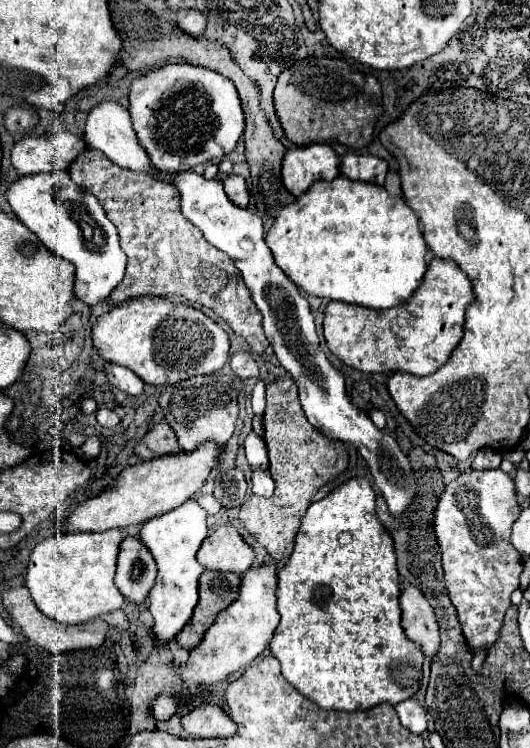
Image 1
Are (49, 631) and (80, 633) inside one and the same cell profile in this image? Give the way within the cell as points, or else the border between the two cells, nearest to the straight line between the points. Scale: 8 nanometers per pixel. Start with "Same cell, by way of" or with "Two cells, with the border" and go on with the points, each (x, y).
Same cell, by way of (79, 635)

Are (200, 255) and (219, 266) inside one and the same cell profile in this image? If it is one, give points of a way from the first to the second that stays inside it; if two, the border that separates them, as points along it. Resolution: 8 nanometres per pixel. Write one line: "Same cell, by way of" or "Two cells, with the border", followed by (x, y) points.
Same cell, by way of (211, 259)

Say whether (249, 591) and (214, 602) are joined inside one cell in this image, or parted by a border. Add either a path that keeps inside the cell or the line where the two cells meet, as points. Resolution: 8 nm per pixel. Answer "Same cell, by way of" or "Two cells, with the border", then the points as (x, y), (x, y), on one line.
Two cells, with the border (191, 650), (200, 644), (204, 634), (214, 624), (220, 612), (226, 610), (238, 597), (241, 575)

